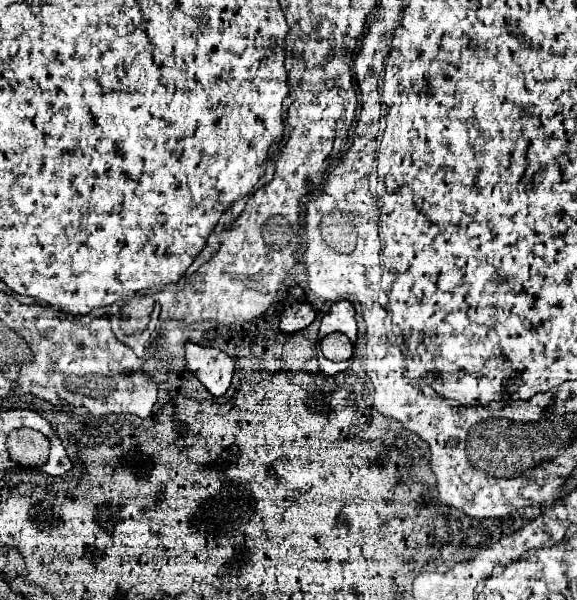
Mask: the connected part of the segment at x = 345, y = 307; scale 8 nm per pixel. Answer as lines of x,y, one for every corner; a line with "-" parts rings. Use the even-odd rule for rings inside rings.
339,301
331,307
331,311
323,317
319,339
323,339
329,333
345,333
351,341
357,339
357,325
355,325
355,309
349,301

